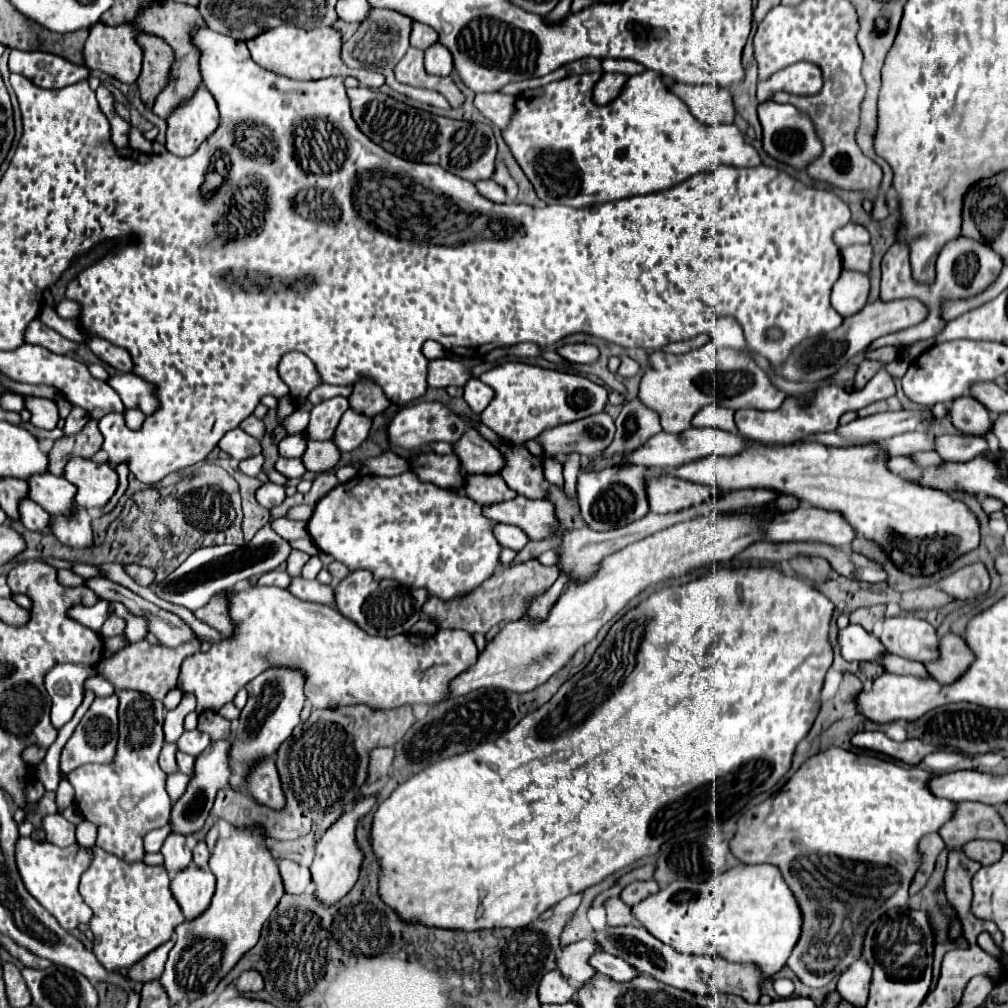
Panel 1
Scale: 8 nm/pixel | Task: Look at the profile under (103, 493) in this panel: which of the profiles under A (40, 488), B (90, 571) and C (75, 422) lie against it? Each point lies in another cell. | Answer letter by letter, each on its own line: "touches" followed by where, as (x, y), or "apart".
A: touches (74, 486)
B: apart
C: apart

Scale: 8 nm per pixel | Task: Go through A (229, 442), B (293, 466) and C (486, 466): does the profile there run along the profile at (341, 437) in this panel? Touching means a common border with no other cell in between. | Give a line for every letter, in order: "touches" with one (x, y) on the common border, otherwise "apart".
A: apart
B: apart
C: apart

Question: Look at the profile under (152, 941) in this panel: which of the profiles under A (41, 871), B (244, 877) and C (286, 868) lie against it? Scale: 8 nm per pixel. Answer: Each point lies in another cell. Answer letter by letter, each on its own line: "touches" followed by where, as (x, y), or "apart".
A: touches (80, 891)
B: touches (177, 926)
C: apart

